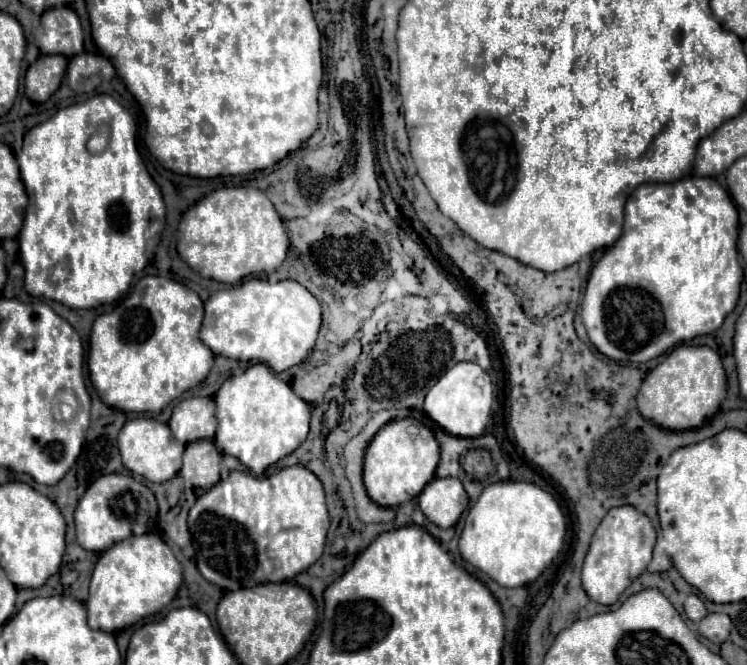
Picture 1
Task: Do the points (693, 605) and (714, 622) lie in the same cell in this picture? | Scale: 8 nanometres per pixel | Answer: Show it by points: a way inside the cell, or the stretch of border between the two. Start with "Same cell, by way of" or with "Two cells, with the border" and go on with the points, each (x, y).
Two cells, with the border (696, 626), (708, 615), (708, 612)

